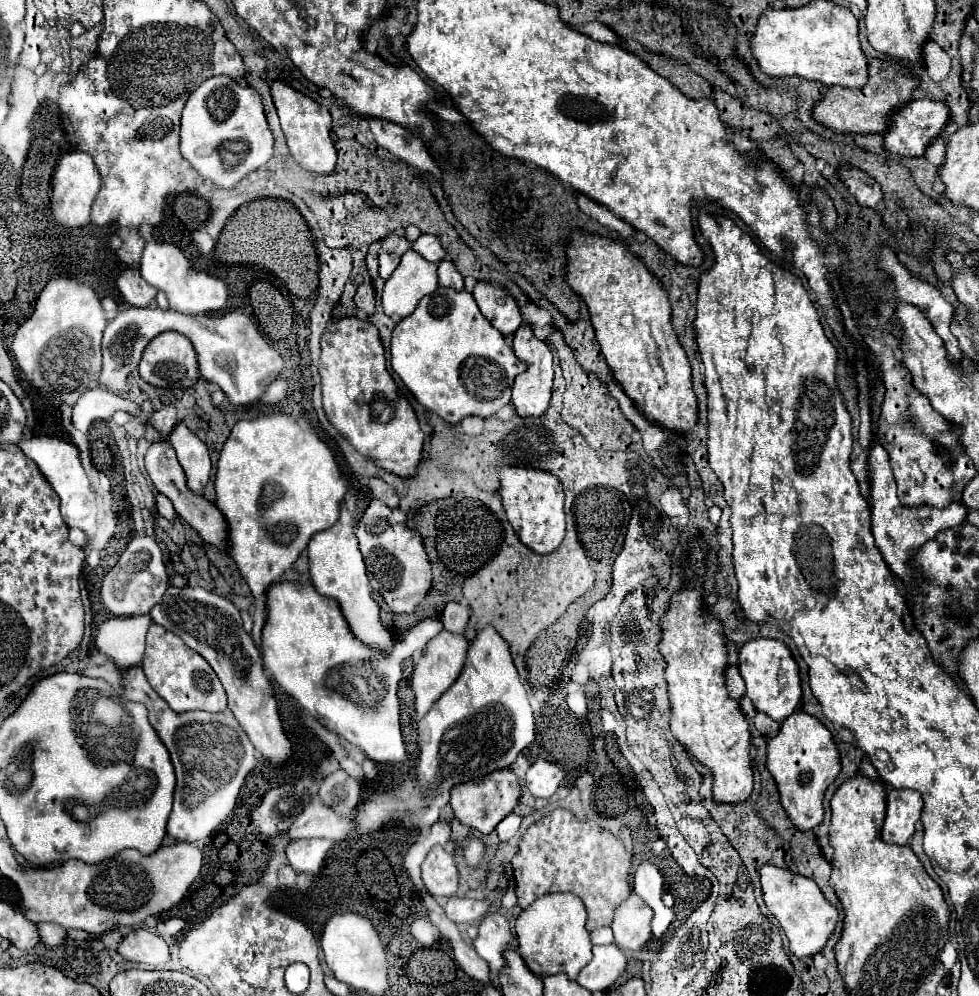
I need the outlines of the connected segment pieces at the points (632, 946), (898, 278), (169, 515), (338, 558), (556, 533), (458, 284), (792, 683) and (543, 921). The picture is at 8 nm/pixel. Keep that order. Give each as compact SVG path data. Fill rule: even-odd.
M631 894L617 910L613 918L615 944L621 950L641 950L651 938L653 910L637 896Z
M881 248L879 258L881 258L881 260L879 260L879 268L881 268L883 272L891 274L891 278L893 278L893 282L895 282L895 298L897 298L897 302L909 302L909 304L917 306L919 310L923 310L923 312L925 312L925 316L929 318L929 322L933 324L935 332L943 338L949 358L953 358L955 362L961 362L963 352L961 352L961 348L959 348L957 338L955 338L955 336L951 334L951 330L949 330L949 324L951 324L951 318L953 318L953 306L943 298L941 290L937 290L935 286L931 286L931 284L927 284L927 282L923 282L923 280L913 278L913 276L909 274L909 270L907 270L899 260L897 260L897 256L895 256L889 248Z
M163 494L157 496L157 512L159 512L163 518L167 518L167 520L175 520L175 518L177 518L177 512L175 512L171 500L169 500L167 496L163 496Z
M345 504L341 506L339 520L331 528L317 532L311 538L311 542L307 546L307 554L309 554L311 580L315 584L315 590L323 596L331 596L331 598L339 600L341 612L345 614L353 634L361 642L367 642L369 646L379 648L379 650L389 650L393 644L391 634L383 628L383 624L379 620L379 604L369 594L363 556L359 552L357 536L353 532L353 516Z
M503 466L499 470L499 480L501 480L499 494L503 498L503 508L519 540L535 554L555 552L565 536L565 512L563 512L565 494L559 478L555 478L551 472L537 468Z
M439 262L439 286L447 286L453 290L463 290L463 276L457 272L453 262Z
M757 638L747 642L739 650L739 672L747 686L747 696L753 706L771 716L777 722L783 722L791 716L801 702L801 680L799 680L799 666L791 654L791 650L781 640Z
M555 892L539 896L529 908L525 908L515 920L517 952L525 960L527 968L535 976L551 976L565 972L569 980L575 980L579 970L591 960L591 940L585 928L587 912L579 896L571 892Z

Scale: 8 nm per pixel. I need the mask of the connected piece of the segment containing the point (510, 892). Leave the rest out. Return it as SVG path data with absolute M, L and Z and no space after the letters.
M513 877L508 880L509 887L502 897L502 905L504 907L514 907L517 905L515 881Z

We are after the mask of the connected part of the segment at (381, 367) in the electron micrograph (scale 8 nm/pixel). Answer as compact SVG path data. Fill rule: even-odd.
M357 316L341 318L327 326L321 338L321 362L319 362L319 374L323 380L323 408L329 418L329 422L367 458L371 458L377 466L397 474L397 476L413 476L423 450L425 434L419 426L419 420L407 402L407 398L399 396L397 384L393 382L391 374L387 372L385 364L385 348L379 340L379 332L375 324L369 320L359 320Z

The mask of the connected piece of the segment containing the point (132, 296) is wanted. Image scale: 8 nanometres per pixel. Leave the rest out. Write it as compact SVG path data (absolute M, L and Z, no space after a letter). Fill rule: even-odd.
M131 268L119 276L117 288L119 288L123 300L137 308L147 308L151 304L151 300L155 300L155 294L157 294L157 288L151 286L149 282L145 282L145 278L139 274L139 270L131 270Z

